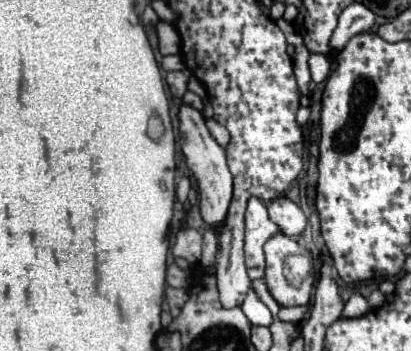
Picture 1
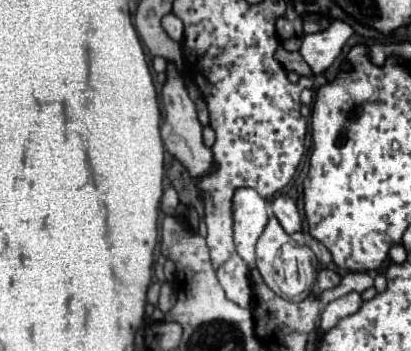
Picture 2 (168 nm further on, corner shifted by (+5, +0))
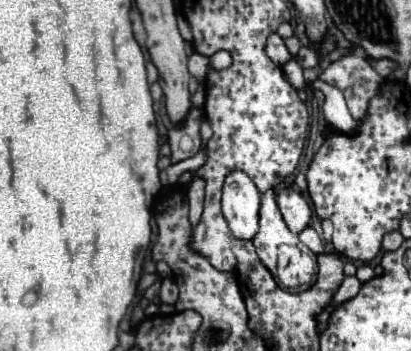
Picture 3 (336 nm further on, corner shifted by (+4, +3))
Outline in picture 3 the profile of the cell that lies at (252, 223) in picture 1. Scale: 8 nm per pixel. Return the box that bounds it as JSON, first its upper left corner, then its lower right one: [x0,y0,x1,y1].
[222,171,260,239]

